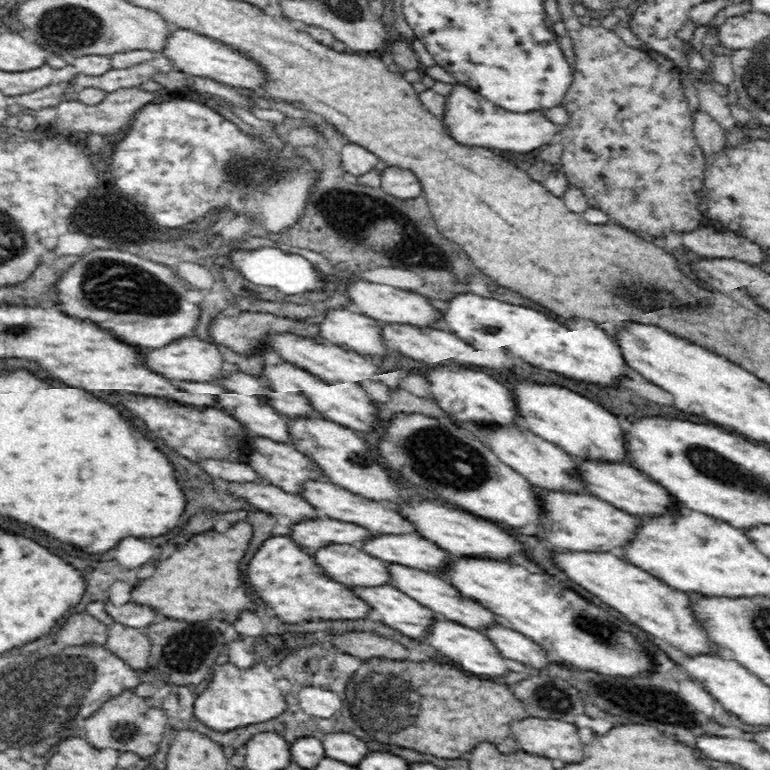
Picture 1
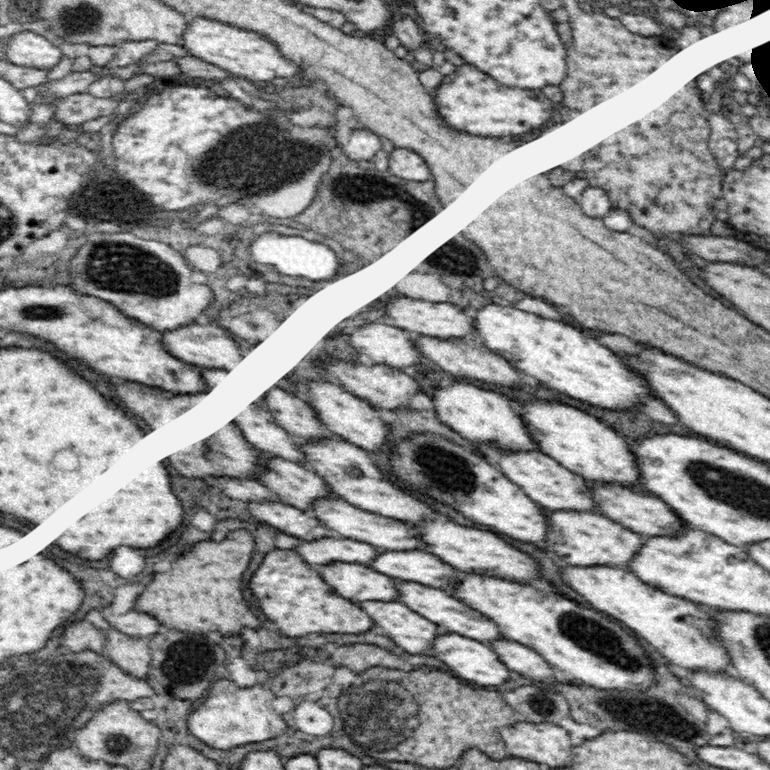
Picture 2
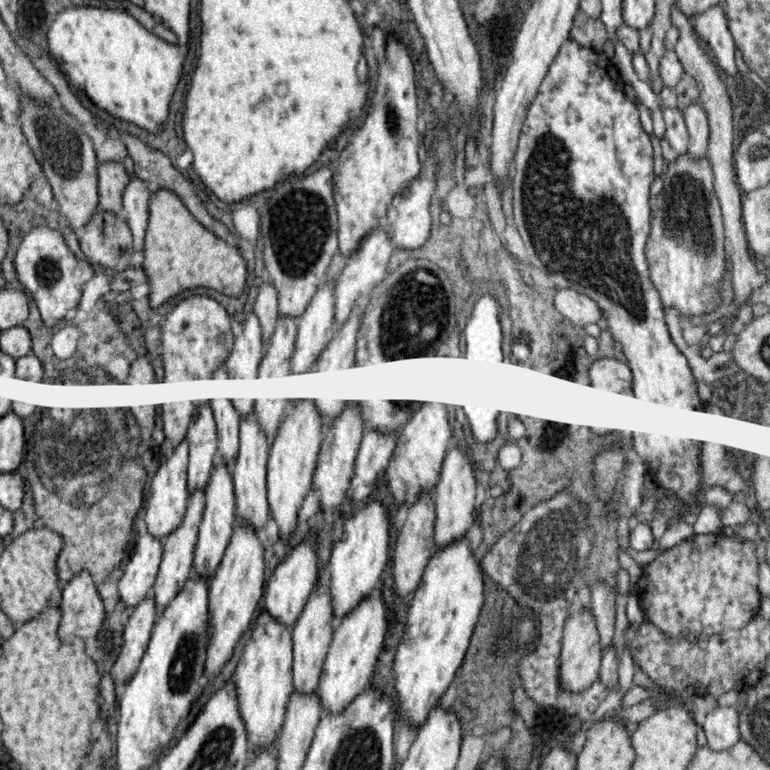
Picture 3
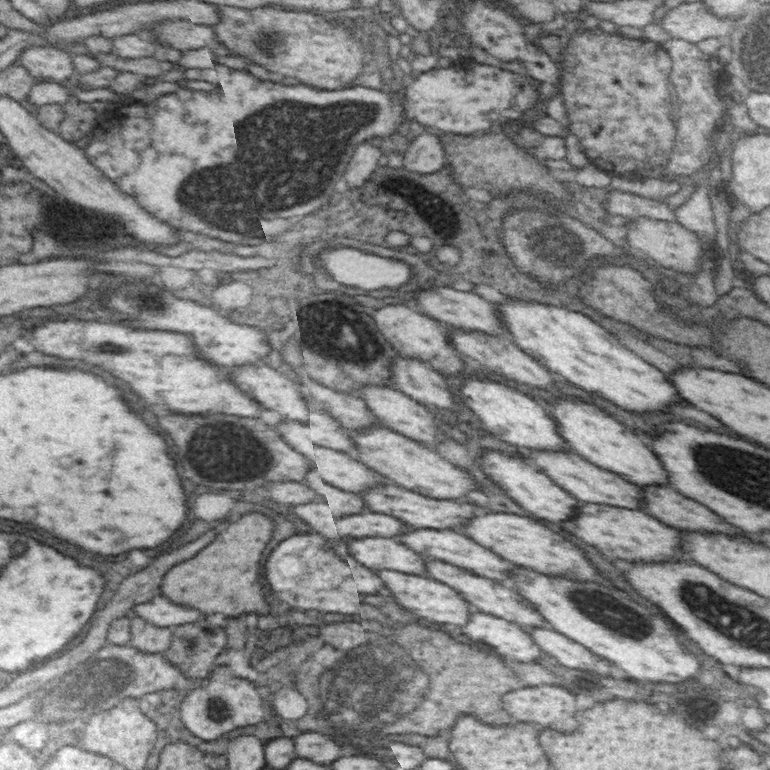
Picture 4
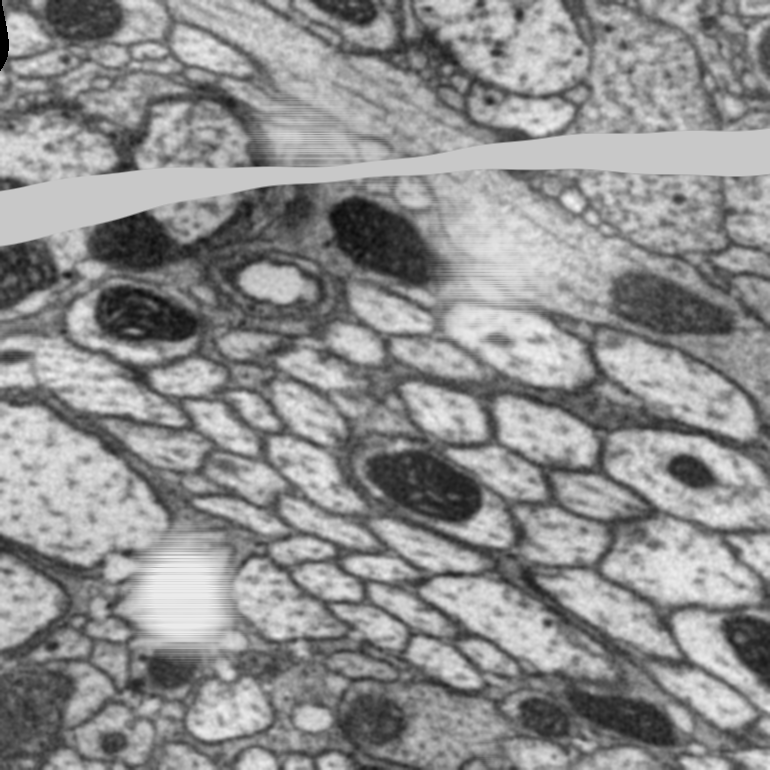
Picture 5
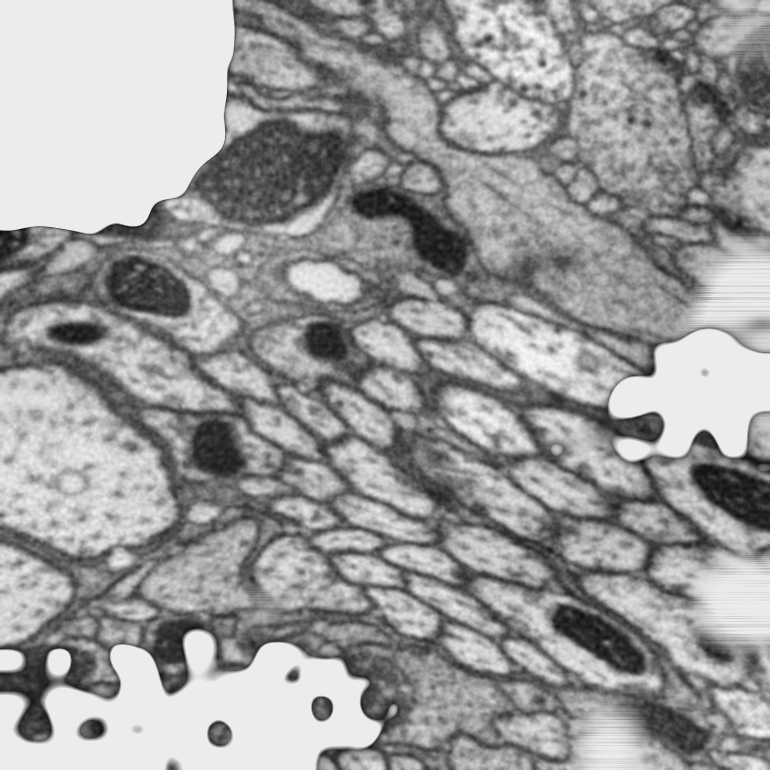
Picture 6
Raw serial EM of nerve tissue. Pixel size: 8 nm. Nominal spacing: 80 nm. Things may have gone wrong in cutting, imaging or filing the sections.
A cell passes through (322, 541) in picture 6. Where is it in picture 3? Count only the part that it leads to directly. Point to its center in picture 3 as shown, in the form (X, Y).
(226, 419)

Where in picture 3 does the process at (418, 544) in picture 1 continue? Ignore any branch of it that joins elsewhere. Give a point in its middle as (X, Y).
(215, 527)

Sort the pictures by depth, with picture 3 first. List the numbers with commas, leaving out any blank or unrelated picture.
3, 4, 6, 2, 1, 5

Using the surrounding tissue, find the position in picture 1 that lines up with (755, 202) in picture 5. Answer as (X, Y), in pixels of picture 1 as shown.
(740, 187)

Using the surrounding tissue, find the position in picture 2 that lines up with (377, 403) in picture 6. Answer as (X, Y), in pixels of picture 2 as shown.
(384, 409)

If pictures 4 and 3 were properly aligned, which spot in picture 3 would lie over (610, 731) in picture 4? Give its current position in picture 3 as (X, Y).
(64, 675)

